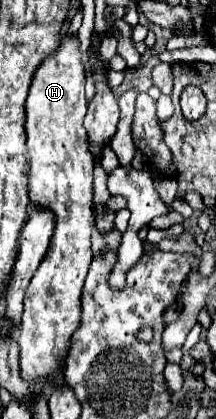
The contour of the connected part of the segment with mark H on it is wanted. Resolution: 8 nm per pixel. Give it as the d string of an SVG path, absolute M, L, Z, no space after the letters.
M64 36L54 54L44 58L36 68L32 78L28 98L26 98L26 148L30 154L30 200L32 206L48 208L56 214L56 230L48 248L44 262L38 266L34 278L24 296L24 314L18 334L20 344L20 368L22 378L32 382L38 376L52 378L56 384L62 384L60 362L68 354L70 336L80 324L80 290L88 274L92 252L90 252L90 234L92 234L92 166L94 158L90 154L88 132L84 130L86 116L86 98L84 98L86 72L82 64L80 40L78 36Z

